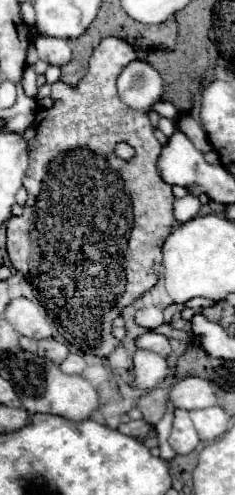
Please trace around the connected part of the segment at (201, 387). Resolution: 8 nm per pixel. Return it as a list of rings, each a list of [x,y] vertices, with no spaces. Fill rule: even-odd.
[[[186,377],[172,385],[170,401],[180,409],[204,409],[216,403],[212,383],[202,377]]]

